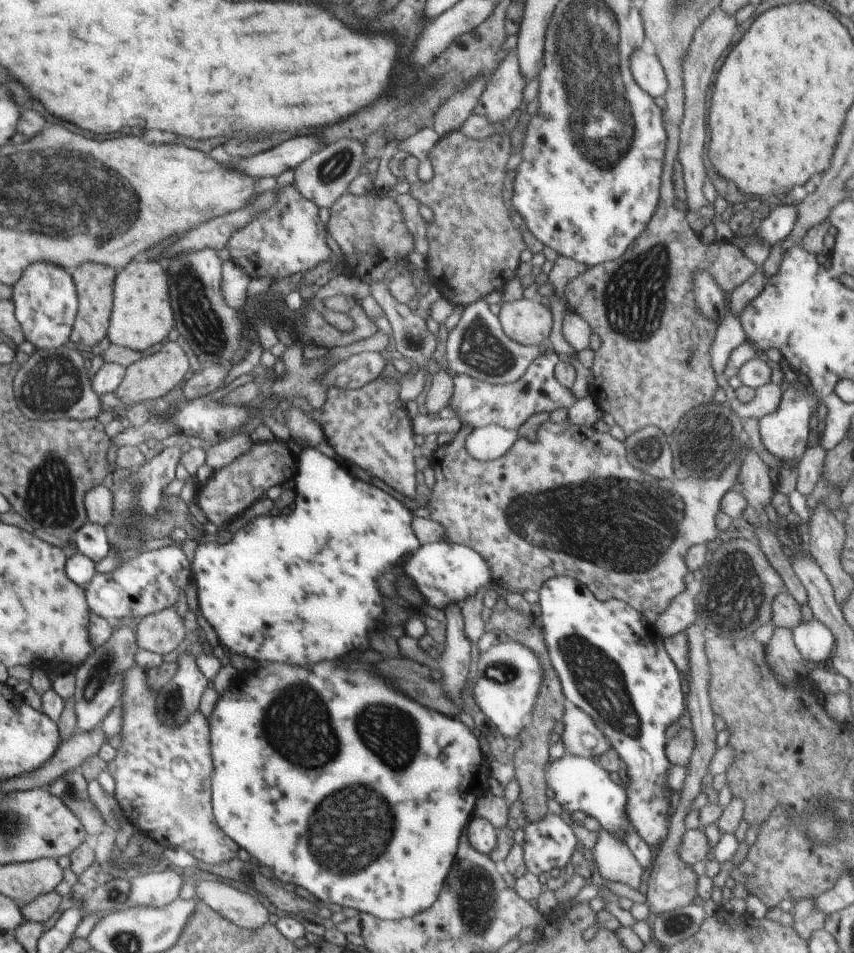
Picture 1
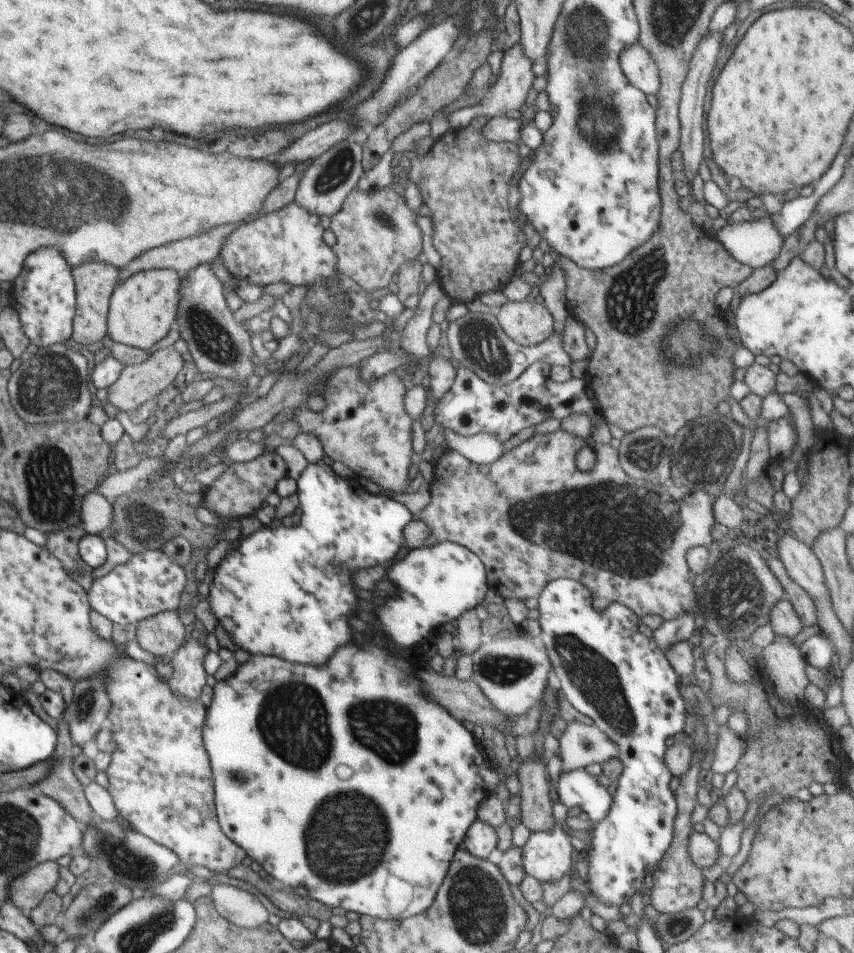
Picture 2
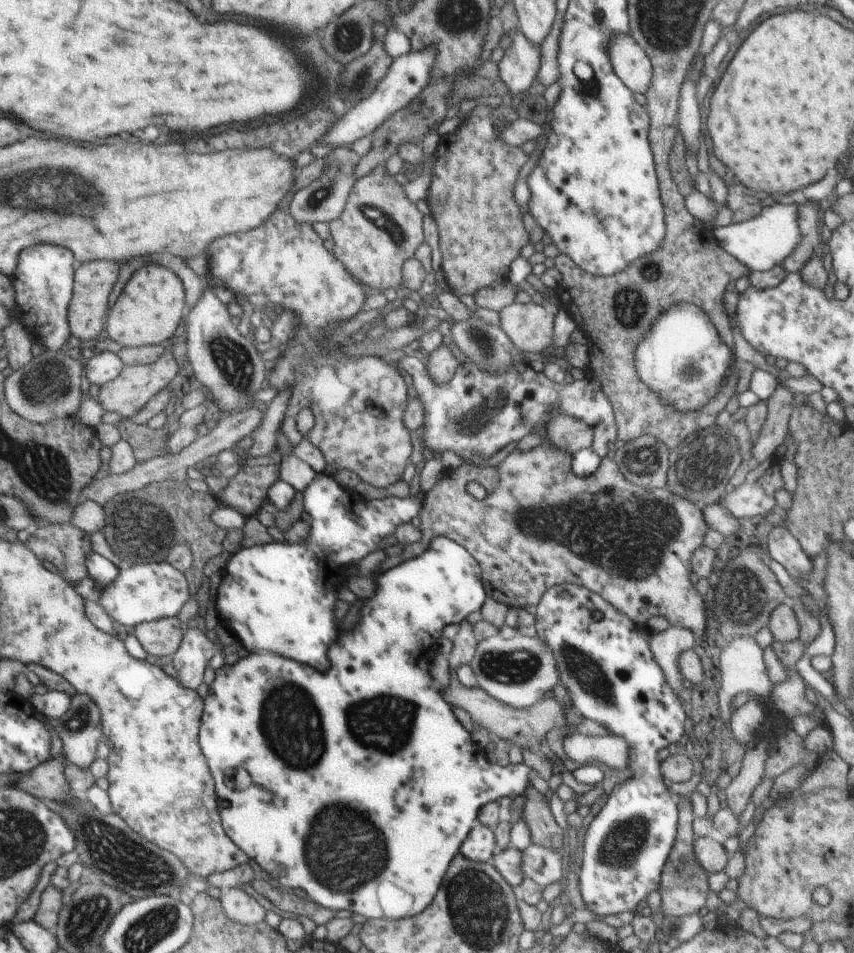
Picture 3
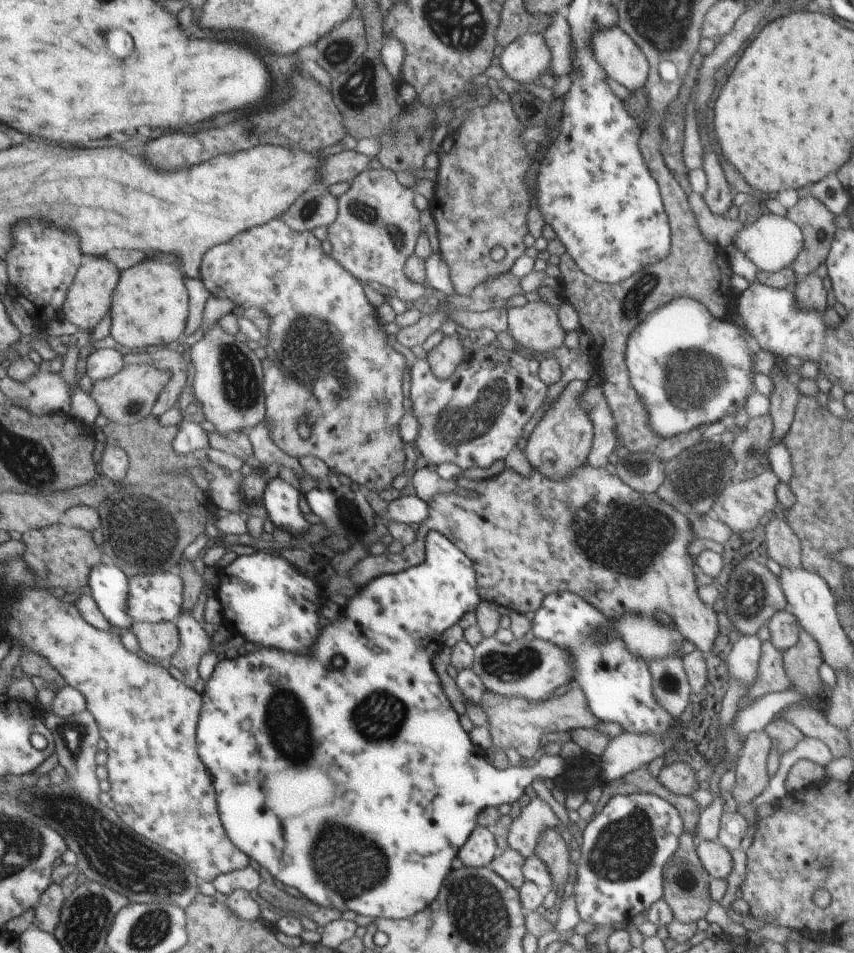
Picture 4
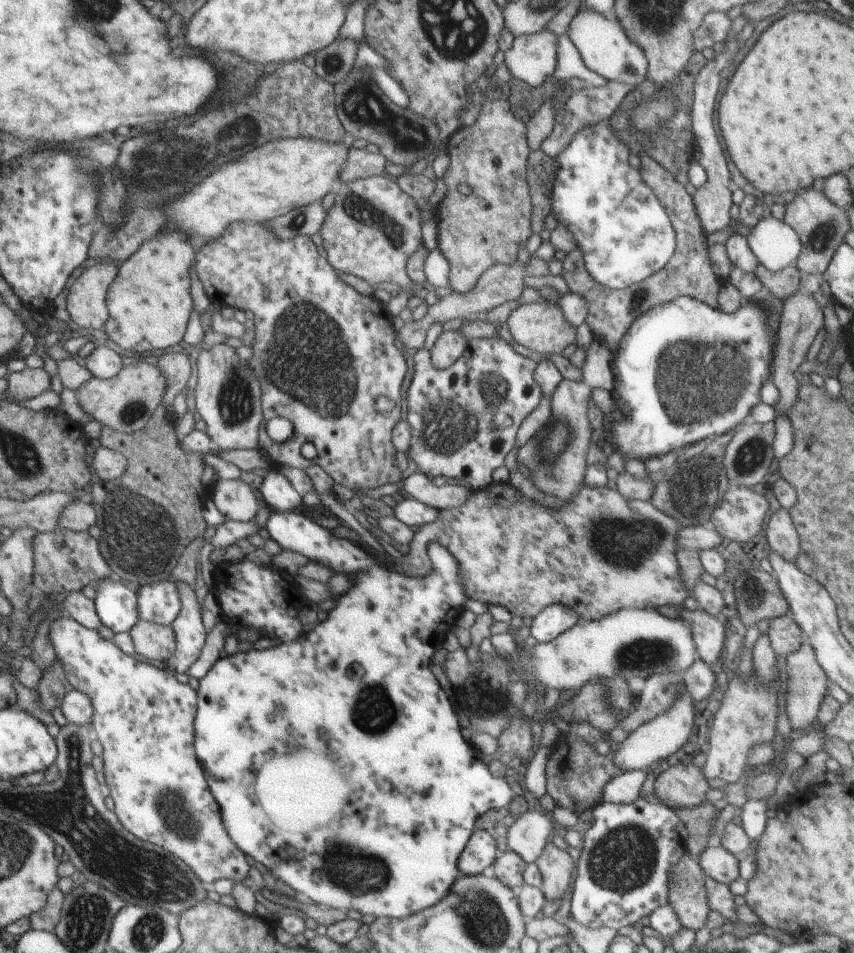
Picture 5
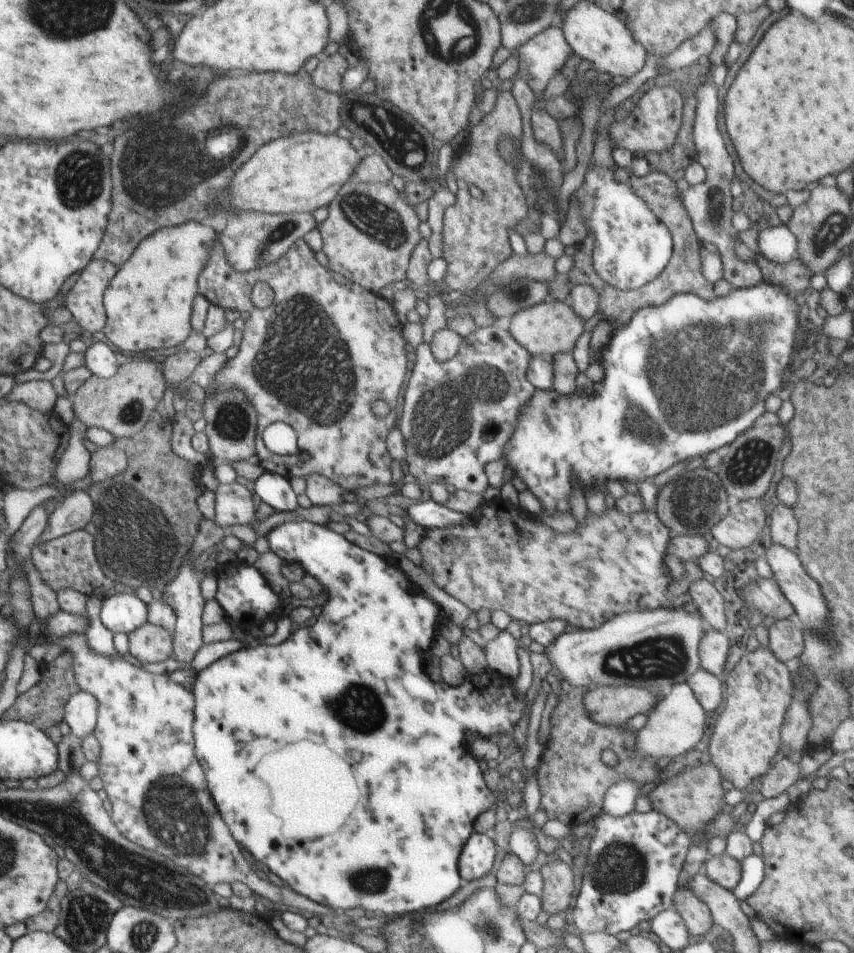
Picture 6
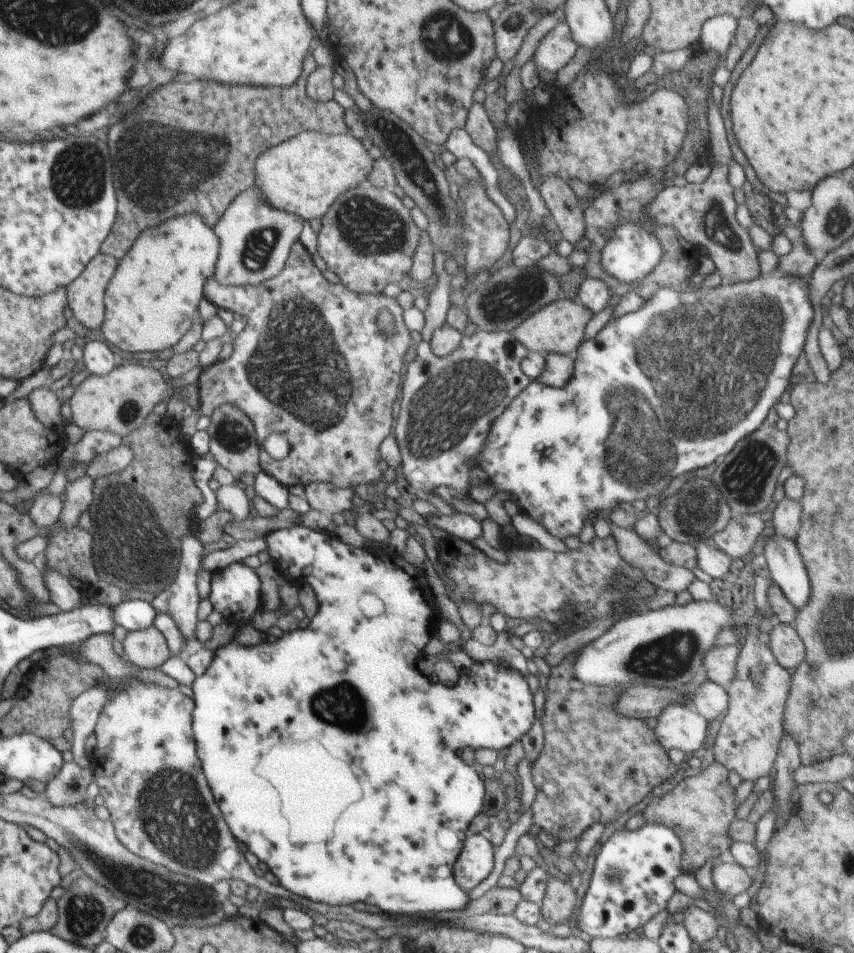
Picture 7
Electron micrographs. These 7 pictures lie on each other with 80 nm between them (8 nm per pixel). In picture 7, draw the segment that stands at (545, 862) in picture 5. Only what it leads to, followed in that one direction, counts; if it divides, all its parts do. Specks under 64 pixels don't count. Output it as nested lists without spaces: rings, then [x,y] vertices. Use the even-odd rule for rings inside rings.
[[[551,876],[541,907],[541,918],[546,919],[551,926],[567,922],[572,924],[570,916],[576,912],[576,890],[570,882],[562,882]]]

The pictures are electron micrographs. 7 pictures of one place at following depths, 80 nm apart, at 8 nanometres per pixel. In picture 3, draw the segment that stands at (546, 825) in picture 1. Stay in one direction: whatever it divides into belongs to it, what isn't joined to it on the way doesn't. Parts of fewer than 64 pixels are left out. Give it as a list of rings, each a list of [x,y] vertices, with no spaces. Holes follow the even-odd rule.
[[[531,842],[521,853],[523,874],[532,878],[541,888],[558,883],[562,878],[563,850],[556,852]]]

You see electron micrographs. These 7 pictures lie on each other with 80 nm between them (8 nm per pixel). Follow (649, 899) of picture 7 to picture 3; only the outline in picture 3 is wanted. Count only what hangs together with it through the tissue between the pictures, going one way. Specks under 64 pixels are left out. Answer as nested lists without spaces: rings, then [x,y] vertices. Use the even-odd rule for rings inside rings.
[[[559,584],[549,588],[537,604],[537,612],[535,615],[535,627],[537,636],[540,641],[548,645],[553,652],[555,661],[557,662],[557,669],[559,676],[565,684],[570,696],[571,704],[574,710],[583,717],[596,720],[597,723],[603,724],[608,734],[623,736],[627,743],[630,745],[631,753],[629,756],[629,768],[634,772],[634,778],[615,786],[609,794],[608,800],[604,807],[594,816],[592,822],[588,826],[584,834],[584,856],[582,858],[582,866],[579,870],[580,877],[580,894],[584,900],[585,908],[590,910],[596,916],[616,916],[622,912],[633,912],[640,909],[646,903],[647,896],[652,891],[659,890],[660,874],[662,868],[666,864],[666,858],[670,854],[672,847],[675,845],[675,838],[677,835],[677,824],[679,821],[678,814],[678,799],[674,793],[668,789],[663,774],[661,773],[661,764],[658,762],[658,751],[664,747],[673,747],[678,743],[680,736],[684,733],[684,722],[686,722],[686,713],[682,707],[680,699],[673,693],[673,690],[668,686],[662,669],[656,664],[653,654],[649,647],[649,635],[645,632],[643,627],[636,626],[633,620],[614,608],[608,601],[604,600],[602,596],[593,593],[586,587],[573,585],[573,584]]]

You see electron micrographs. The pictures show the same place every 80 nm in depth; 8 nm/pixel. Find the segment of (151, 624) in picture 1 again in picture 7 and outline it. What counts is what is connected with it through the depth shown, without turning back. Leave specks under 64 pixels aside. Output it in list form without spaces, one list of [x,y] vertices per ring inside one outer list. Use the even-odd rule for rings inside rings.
[[[154,626],[128,632],[119,650],[137,669],[156,669],[171,657],[164,634]]]

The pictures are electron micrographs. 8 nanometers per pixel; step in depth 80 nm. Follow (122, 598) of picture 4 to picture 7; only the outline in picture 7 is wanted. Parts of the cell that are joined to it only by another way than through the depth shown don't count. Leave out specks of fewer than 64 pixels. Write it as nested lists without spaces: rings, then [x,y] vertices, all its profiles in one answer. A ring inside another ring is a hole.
[[[134,600],[131,602],[112,603],[115,616],[115,626],[123,626],[128,632],[146,630],[153,626],[158,610],[146,601]]]

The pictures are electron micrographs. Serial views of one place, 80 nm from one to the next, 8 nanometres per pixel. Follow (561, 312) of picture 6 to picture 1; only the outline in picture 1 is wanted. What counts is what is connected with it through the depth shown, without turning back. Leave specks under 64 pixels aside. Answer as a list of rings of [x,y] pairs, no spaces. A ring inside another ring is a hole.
[[[536,295],[503,302],[497,317],[506,336],[523,345],[546,344],[553,327],[551,310]]]

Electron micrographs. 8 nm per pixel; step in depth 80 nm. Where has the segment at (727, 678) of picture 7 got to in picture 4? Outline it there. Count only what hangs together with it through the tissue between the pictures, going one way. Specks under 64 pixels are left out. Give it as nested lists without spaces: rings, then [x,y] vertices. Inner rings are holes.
[[[722,450],[721,452],[680,452],[678,456],[674,457],[674,462],[672,462],[672,480],[668,480],[668,477],[664,479],[662,484],[657,489],[657,492],[650,494],[640,494],[632,490],[626,484],[622,483],[622,480],[619,479],[618,475],[612,476],[609,474],[606,469],[594,469],[590,466],[584,466],[584,468],[576,469],[575,473],[569,478],[572,481],[568,486],[565,486],[564,481],[550,481],[544,475],[539,472],[532,471],[532,477],[528,480],[522,478],[520,475],[512,472],[510,474],[510,482],[504,482],[504,484],[512,484],[512,494],[502,494],[498,500],[494,498],[494,496],[490,496],[490,494],[480,494],[480,496],[474,496],[474,498],[466,498],[466,496],[458,496],[458,495],[438,495],[435,496],[428,504],[429,504],[429,515],[427,518],[420,523],[418,530],[416,531],[415,539],[408,545],[404,546],[404,550],[402,552],[396,554],[393,553],[390,549],[386,553],[382,553],[380,556],[368,556],[368,558],[362,558],[360,562],[356,562],[354,564],[354,568],[350,570],[350,574],[348,574],[348,578],[356,584],[356,586],[364,586],[366,582],[370,582],[370,580],[374,580],[376,576],[380,576],[380,574],[390,574],[390,572],[402,572],[402,570],[408,570],[409,568],[418,566],[422,564],[425,559],[425,542],[430,531],[436,531],[437,533],[442,533],[442,536],[445,536],[456,548],[459,548],[471,561],[475,570],[476,584],[478,594],[481,596],[483,601],[489,601],[490,603],[495,603],[496,605],[502,605],[506,608],[514,611],[525,614],[526,612],[536,612],[542,601],[545,599],[546,595],[550,593],[574,593],[578,596],[581,596],[587,603],[590,603],[593,607],[595,607],[598,611],[600,611],[605,617],[609,617],[610,619],[620,618],[622,615],[626,613],[636,613],[637,615],[650,615],[656,614],[658,610],[662,610],[662,612],[666,612],[666,614],[670,615],[672,618],[676,630],[678,630],[679,634],[686,640],[690,641],[696,649],[700,649],[704,655],[707,656],[709,660],[716,659],[715,651],[714,651],[714,642],[716,642],[716,638],[718,638],[718,619],[716,616],[716,612],[714,609],[710,608],[710,606],[704,604],[703,600],[698,597],[698,591],[695,581],[696,574],[696,566],[688,556],[688,552],[686,552],[686,546],[695,538],[693,536],[693,532],[691,531],[691,522],[690,519],[692,516],[697,513],[704,514],[706,511],[710,511],[710,508],[713,506],[714,502],[718,500],[718,497],[722,494],[726,485],[732,482],[732,469],[733,458],[731,457],[730,452],[727,450]],[[590,560],[592,562],[596,562],[598,566],[606,566],[606,568],[602,568],[602,588],[600,588],[600,582],[596,582],[598,578],[594,578],[594,572],[590,574]],[[648,572],[652,572],[652,574],[656,574],[658,576],[658,596],[660,596],[660,600],[662,600],[662,592],[664,592],[664,596],[666,594],[676,594],[676,608],[668,608],[668,606],[664,606],[662,608],[662,602],[660,604],[648,604],[650,608],[616,608],[616,574],[626,574],[626,578],[630,578],[630,580],[640,580],[642,576],[646,576]]]

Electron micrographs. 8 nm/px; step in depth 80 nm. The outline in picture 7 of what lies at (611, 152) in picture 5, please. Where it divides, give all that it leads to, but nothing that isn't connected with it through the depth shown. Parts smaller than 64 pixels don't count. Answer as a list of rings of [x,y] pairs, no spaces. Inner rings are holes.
[[[636,218],[631,219],[628,224],[619,226],[614,230],[606,248],[602,251],[601,265],[606,269],[606,272],[609,272],[621,282],[631,284],[636,280],[643,280],[652,271],[660,268],[658,263],[661,262],[661,256],[666,250],[661,248],[656,236],[647,232],[646,227],[644,222],[640,222]]]

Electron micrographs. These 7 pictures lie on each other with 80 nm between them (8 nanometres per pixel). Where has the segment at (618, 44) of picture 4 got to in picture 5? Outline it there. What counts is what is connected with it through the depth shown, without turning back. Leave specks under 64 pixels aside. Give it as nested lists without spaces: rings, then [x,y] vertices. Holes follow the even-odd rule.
[[[582,9],[571,20],[567,35],[580,53],[585,67],[607,81],[640,84],[646,78],[648,63],[645,52],[626,34],[616,16],[603,15],[594,9]]]

